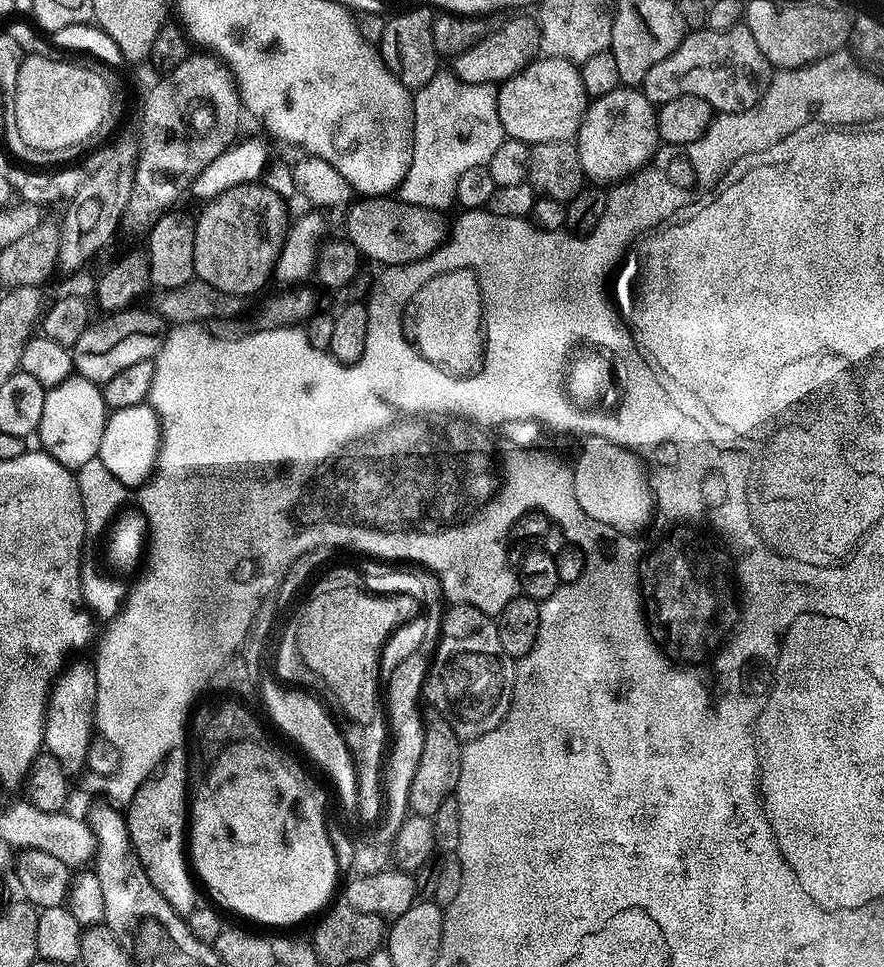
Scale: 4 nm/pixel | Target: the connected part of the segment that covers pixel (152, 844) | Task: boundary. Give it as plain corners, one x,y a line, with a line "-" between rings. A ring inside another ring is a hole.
178,746
174,750
170,750
167,756
161,760
159,768
136,791
126,809
128,837
132,840
132,849
135,850
136,857
142,862
150,882
154,882
158,894
162,894
162,898
166,898
166,902
170,902
170,906
181,914
194,910
198,903
198,897
196,897
198,884
190,871
189,861
186,859
186,825
190,820
187,760
188,756
183,752
183,747

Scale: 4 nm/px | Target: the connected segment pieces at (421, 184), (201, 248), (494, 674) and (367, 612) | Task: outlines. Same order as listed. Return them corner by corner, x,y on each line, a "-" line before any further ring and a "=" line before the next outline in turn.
437,74
412,96
412,161
398,189
399,199
414,206
445,210
456,204
458,178
470,169
487,167
506,138
497,112
497,89
491,84
464,84
455,75
=
257,182
255,184
239,184
230,190
226,190
222,194
218,194
214,199
207,201
203,205
205,208
201,210
200,216
195,217
196,237
194,238
194,270
196,271
195,279
206,282
210,286
218,286
218,290
226,290
226,294
234,294
235,296
243,296
251,298
264,283
273,277
273,268
276,266
276,259
279,252
283,248
284,237
288,232
290,225
290,215
288,216
289,205
278,194
274,194
274,190
268,188
267,183
=
453,604
443,613
440,638
430,656
428,676
424,679
423,699
431,707
438,709
446,722
450,722
454,734
462,742
482,738
482,734
501,724
510,710
516,665
517,661
510,654
506,654
506,650
502,650
498,626
493,617
469,604
=
368,591
364,596
321,596
316,604
303,605
308,616
297,627
297,648
301,658
310,670
314,670
323,681
323,687
336,695
340,708
349,716
351,723
356,726
367,726
371,720
377,719
376,699
382,696
382,673
380,671
381,648
386,639
398,624
401,623
400,609
392,604
384,604
382,595

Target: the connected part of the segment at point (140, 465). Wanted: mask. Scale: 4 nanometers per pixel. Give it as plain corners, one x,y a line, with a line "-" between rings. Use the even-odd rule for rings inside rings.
147,403
126,410
112,412
103,430
99,457
106,470
110,470
118,482
128,490
136,490
148,483
150,474
155,473
156,460
160,453
162,431
155,409

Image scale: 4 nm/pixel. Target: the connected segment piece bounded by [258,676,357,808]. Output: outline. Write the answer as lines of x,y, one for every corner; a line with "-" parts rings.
269,676
258,684
258,694
271,718
278,727
296,740
303,750
314,756
315,762
344,790
342,802
348,808
355,807
357,802
356,770
352,755
345,746
343,733
326,712
325,708
315,699
315,695
300,688
287,688
278,678

